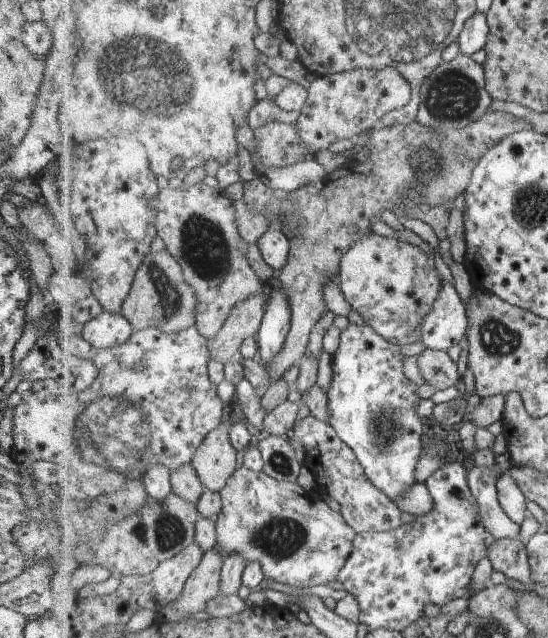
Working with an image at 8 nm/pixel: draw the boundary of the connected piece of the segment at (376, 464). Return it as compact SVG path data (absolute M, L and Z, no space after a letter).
M349 324L340 337L339 349L331 357L332 381L327 392L329 423L353 449L368 478L393 501L417 483L416 467L425 444L424 423L417 413L419 385L405 375L405 355L397 344L379 335L371 325Z

